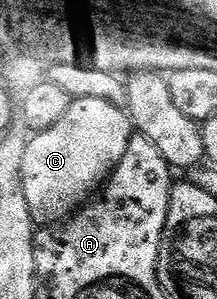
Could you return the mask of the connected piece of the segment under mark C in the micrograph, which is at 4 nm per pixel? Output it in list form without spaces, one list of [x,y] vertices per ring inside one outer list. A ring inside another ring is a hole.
[[[99,98],[74,99],[59,122],[36,133],[34,140],[25,144],[23,158],[23,194],[27,194],[27,206],[31,206],[34,221],[44,226],[72,216],[112,176],[114,168],[123,158],[123,150],[127,150],[130,135],[130,117],[118,105]]]

